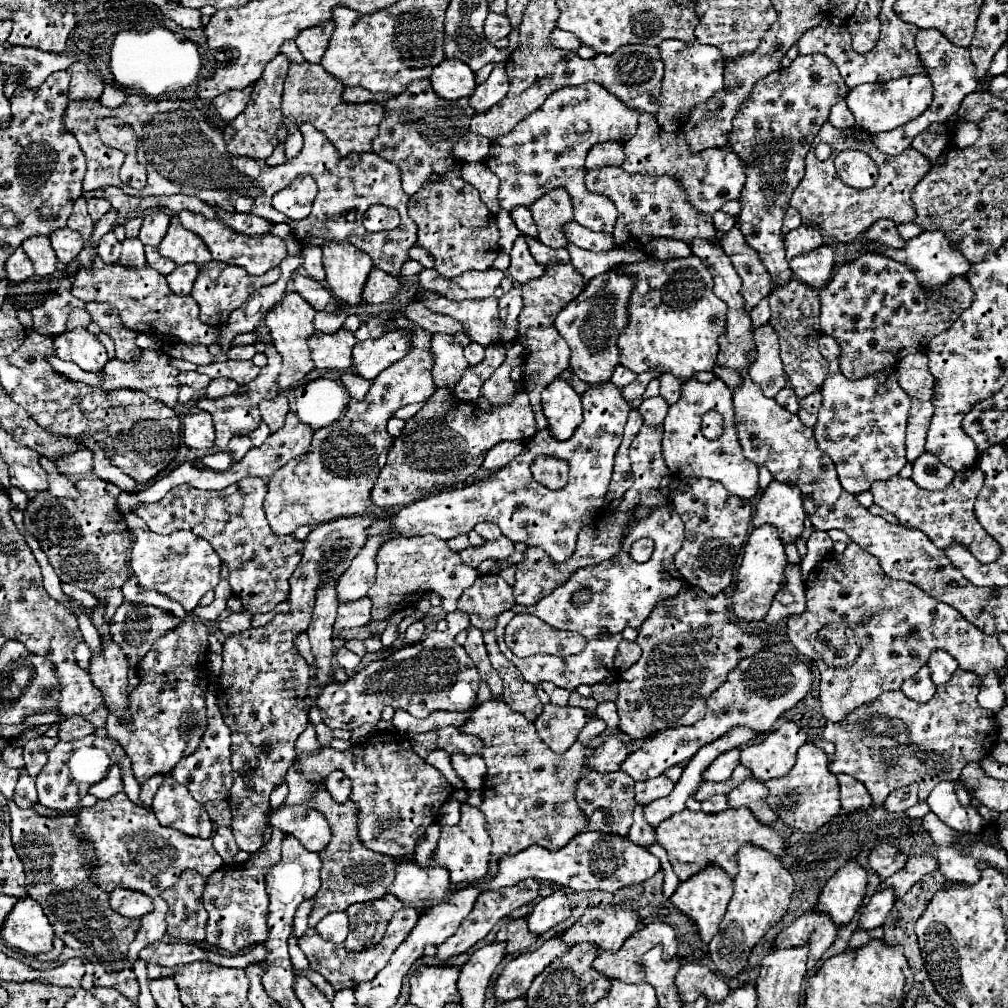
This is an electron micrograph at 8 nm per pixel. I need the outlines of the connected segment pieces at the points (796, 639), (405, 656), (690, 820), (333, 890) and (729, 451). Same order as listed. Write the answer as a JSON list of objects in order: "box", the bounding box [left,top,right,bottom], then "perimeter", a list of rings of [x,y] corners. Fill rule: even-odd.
[{"box":[787,542,1007,722],"perimeter":[[[849,542],[843,554],[829,556],[809,572],[805,582],[805,598],[807,598],[807,610],[799,616],[787,618],[787,636],[793,642],[793,646],[801,654],[813,658],[813,662],[819,668],[821,674],[819,700],[821,700],[821,714],[825,716],[825,720],[841,722],[857,706],[875,700],[883,692],[899,690],[909,676],[913,676],[923,664],[927,664],[927,658],[935,650],[949,652],[959,662],[959,668],[971,670],[979,676],[995,670],[1001,678],[1007,672],[1005,650],[1001,648],[997,636],[985,636],[985,632],[979,632],[979,628],[969,624],[955,608],[929,598],[927,592],[923,592],[915,584],[901,580],[897,582],[885,576],[885,572],[881,572],[879,560],[873,554],[859,548],[855,542]],[[831,624],[843,624],[855,632],[853,638],[857,642],[841,644],[843,648],[835,650],[837,656],[855,656],[855,658],[833,658],[831,642],[817,642],[817,630]]]},{"box":[317,610,481,730],"perimeter":[[[455,610],[453,614],[447,614],[447,624],[449,624],[449,628],[445,632],[435,630],[435,632],[427,634],[421,642],[399,648],[399,650],[391,652],[389,658],[371,662],[369,666],[355,672],[345,684],[333,682],[333,684],[327,684],[325,688],[321,688],[321,692],[317,696],[317,706],[321,710],[323,722],[333,730],[335,728],[353,730],[363,724],[377,724],[381,710],[385,706],[391,706],[395,710],[397,708],[407,710],[415,718],[425,718],[433,710],[469,710],[469,708],[473,708],[481,680],[479,680],[477,668],[475,668],[473,660],[467,656],[465,648],[455,642],[455,634],[459,634],[461,630],[465,630],[469,626],[469,616],[465,616],[465,612],[461,612],[461,610]]]},{"box":[655,808,783,880],"perimeter":[[[737,808],[737,810],[725,810],[719,812],[717,816],[709,816],[707,812],[691,812],[683,810],[673,814],[669,820],[663,820],[655,828],[657,844],[663,846],[669,854],[669,862],[673,866],[673,872],[679,876],[679,880],[687,880],[691,874],[699,872],[707,864],[719,864],[729,878],[735,878],[737,874],[737,862],[735,862],[735,852],[741,844],[755,844],[759,848],[765,848],[773,852],[775,856],[783,854],[783,838],[769,826],[761,824],[749,808]]]},{"box":[283,722,415,928],"perimeter":[[[309,722],[305,732],[295,742],[297,758],[293,760],[285,780],[289,784],[289,796],[283,806],[309,806],[317,812],[321,812],[329,826],[331,826],[331,842],[319,852],[323,868],[321,868],[321,888],[315,894],[315,906],[307,918],[309,926],[313,928],[321,918],[325,918],[331,912],[343,912],[355,902],[369,902],[377,900],[387,894],[389,884],[393,884],[393,876],[397,872],[397,864],[415,864],[415,856],[409,860],[393,860],[393,856],[381,856],[369,848],[365,848],[357,836],[357,812],[355,804],[351,800],[339,804],[331,798],[331,794],[325,790],[323,784],[313,784],[301,770],[299,770],[299,758],[301,754],[313,754],[321,750],[321,744],[317,742],[317,734],[313,724]]]},{"box":[663,378,759,498],"perimeter":[[[719,378],[709,384],[701,384],[697,380],[683,384],[679,402],[669,408],[663,422],[663,458],[673,476],[707,476],[719,480],[729,492],[739,498],[753,498],[759,492],[757,466],[753,466],[753,462],[743,456],[737,440],[731,390]],[[707,410],[717,410],[725,420],[723,436],[713,442],[701,434],[701,418]]]}]

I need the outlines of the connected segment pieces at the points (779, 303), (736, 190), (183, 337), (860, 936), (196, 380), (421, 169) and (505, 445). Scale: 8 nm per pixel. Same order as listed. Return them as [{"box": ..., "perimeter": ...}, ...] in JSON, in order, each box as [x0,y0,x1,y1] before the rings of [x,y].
[{"box":[769,280,829,398],"perimeter":[[[791,280],[791,284],[785,286],[777,286],[771,296],[769,296],[769,306],[771,306],[771,318],[769,324],[773,326],[773,330],[779,336],[779,344],[781,344],[781,360],[785,366],[785,374],[789,378],[789,382],[793,384],[793,390],[797,394],[797,398],[805,398],[809,394],[813,394],[815,390],[821,388],[829,364],[827,360],[821,356],[819,348],[817,348],[817,338],[821,336],[821,326],[819,326],[819,296],[813,288],[805,286],[799,280]]]},{"box":[621,113,745,214],"perimeter":[[[642,113],[635,136],[627,142],[625,162],[621,164],[625,172],[637,174],[671,174],[679,180],[689,202],[705,214],[717,212],[725,202],[739,200],[745,184],[745,172],[741,158],[731,148],[709,148],[705,152],[691,152],[685,144],[685,132],[663,132],[655,115]]]},{"box":[71,254,219,344],"perimeter":[[[95,254],[89,268],[77,270],[71,292],[83,302],[107,302],[115,306],[121,324],[135,332],[155,334],[157,338],[179,340],[183,344],[213,344],[219,340],[219,330],[199,320],[199,304],[193,300],[193,296],[173,294],[167,288],[165,276],[149,266],[125,268],[119,262],[105,264],[101,256]]]},{"box":[851,928,883,948],"perimeter":[[[857,928],[853,932],[853,938],[851,938],[851,948],[861,948],[865,946],[869,940],[873,938],[883,938],[883,928],[873,928],[873,930],[863,930],[863,928]]]},{"box":[177,372,211,390],"perimeter":[[[179,372],[177,380],[179,380],[179,384],[187,384],[187,386],[191,386],[195,390],[203,390],[211,382],[209,376],[203,376],[199,372]]]},{"box":[373,78,473,196],"perimeter":[[[427,78],[415,80],[403,94],[387,102],[379,136],[373,140],[373,152],[401,170],[403,190],[411,196],[433,174],[433,162],[453,156],[453,144],[457,144],[457,140],[469,132],[471,118],[473,108],[469,106],[469,98],[449,102],[435,94]]]},{"box":[483,440,523,470],"perimeter":[[[505,440],[505,442],[501,442],[501,444],[495,444],[495,446],[487,452],[483,466],[485,466],[487,470],[499,470],[499,468],[503,468],[505,464],[509,464],[521,450],[523,450],[523,444],[521,444],[521,442],[513,442],[513,440],[511,440],[511,442]]]}]

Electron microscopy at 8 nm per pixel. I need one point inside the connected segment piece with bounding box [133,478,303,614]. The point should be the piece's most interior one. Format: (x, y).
(232, 520)

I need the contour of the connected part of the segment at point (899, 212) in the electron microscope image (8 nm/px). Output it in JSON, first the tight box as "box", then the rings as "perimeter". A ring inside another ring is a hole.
{"box":[789,122,931,242],"perimeter":[[[825,122],[821,126],[817,138],[811,144],[811,150],[805,160],[805,176],[799,182],[799,186],[795,188],[789,204],[795,210],[799,210],[801,218],[805,222],[817,224],[819,228],[823,228],[827,234],[831,234],[833,238],[837,238],[841,242],[851,242],[881,218],[889,218],[893,222],[911,222],[915,218],[911,192],[913,192],[915,184],[929,172],[929,168],[931,168],[931,162],[925,156],[921,156],[921,152],[917,152],[915,148],[907,148],[899,156],[885,156],[883,152],[873,148],[871,134],[861,132],[859,128],[841,130],[841,128],[835,128],[833,124]],[[819,142],[825,142],[831,146],[831,156],[827,160],[819,160],[815,156],[815,148]],[[847,148],[855,148],[855,150],[869,154],[871,160],[877,164],[879,178],[871,188],[867,188],[867,190],[851,188],[845,182],[841,182],[841,178],[835,174],[833,160],[841,150],[847,150]]]}

